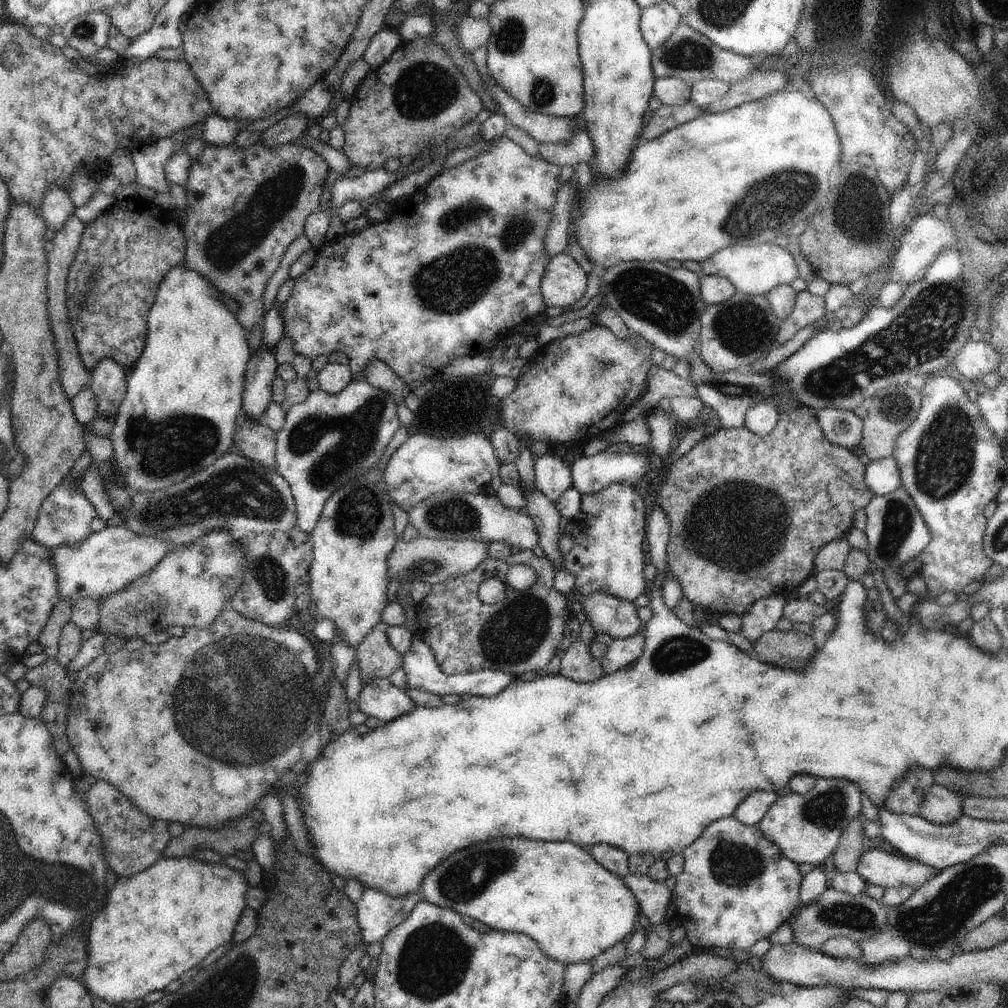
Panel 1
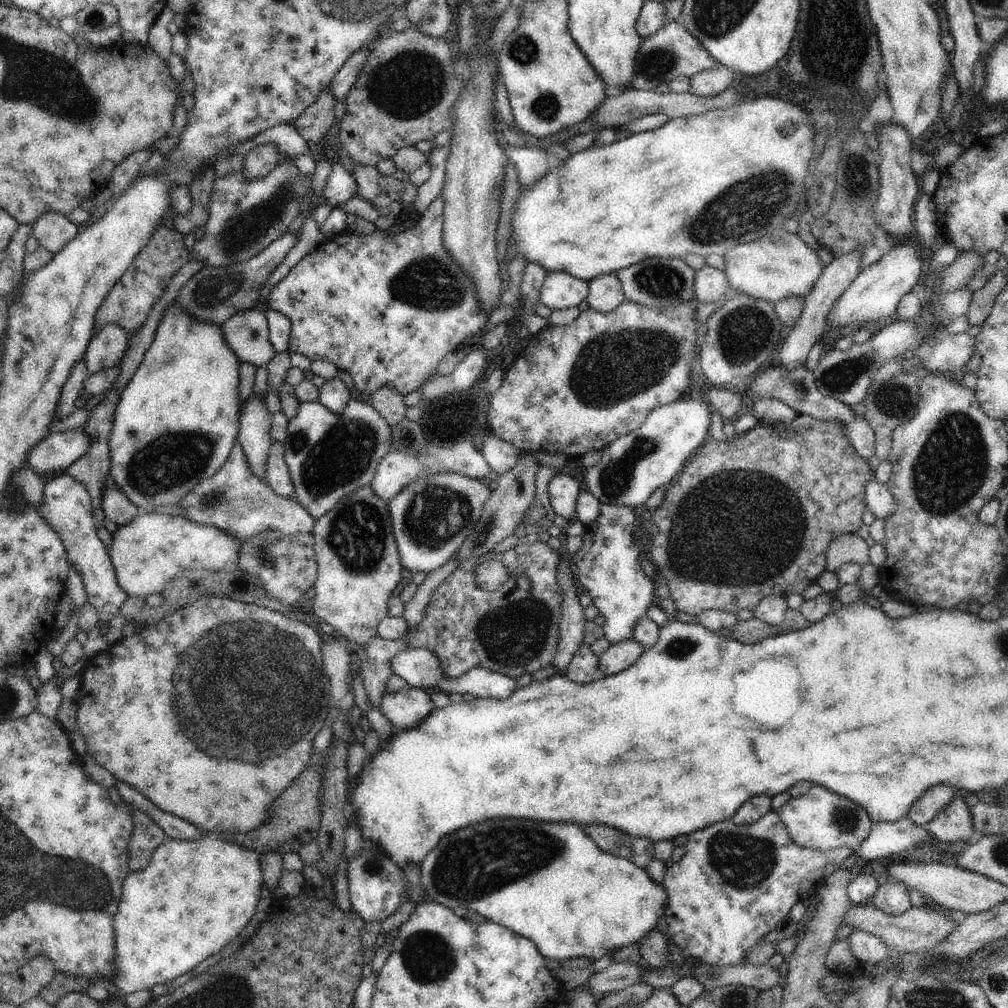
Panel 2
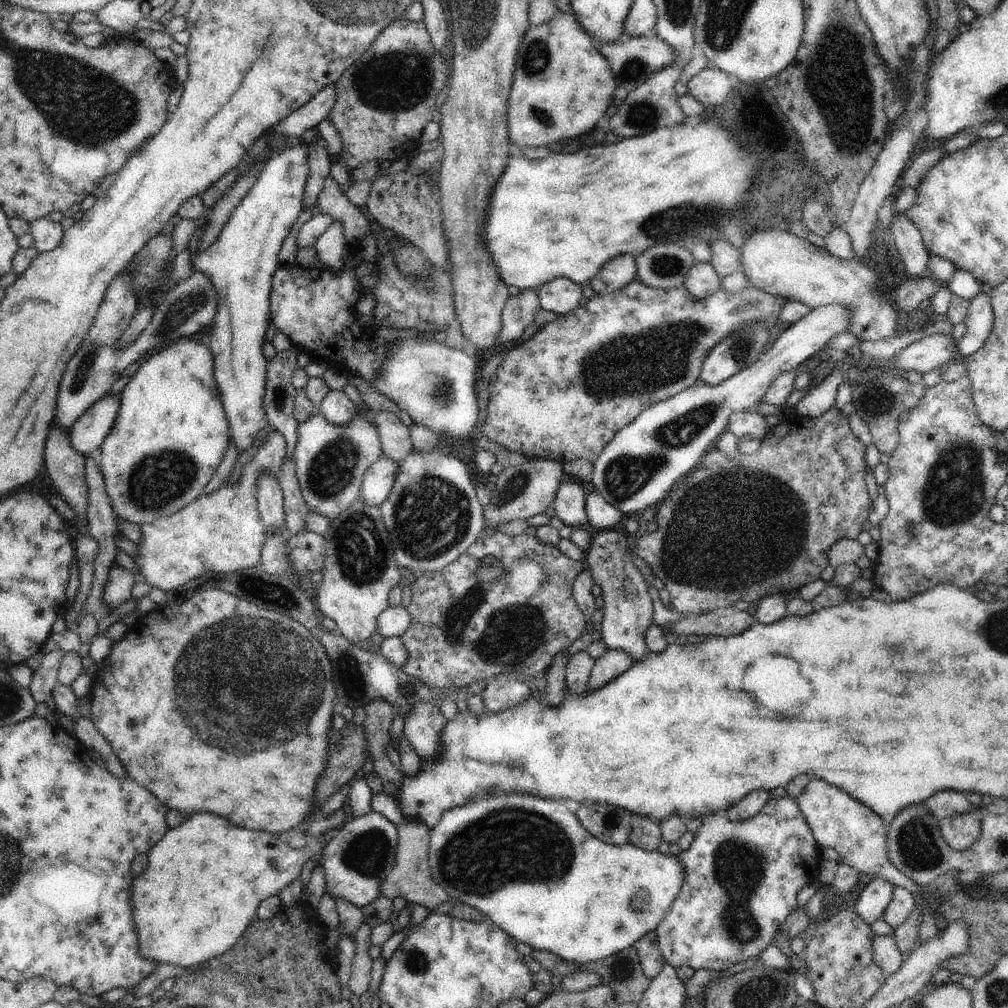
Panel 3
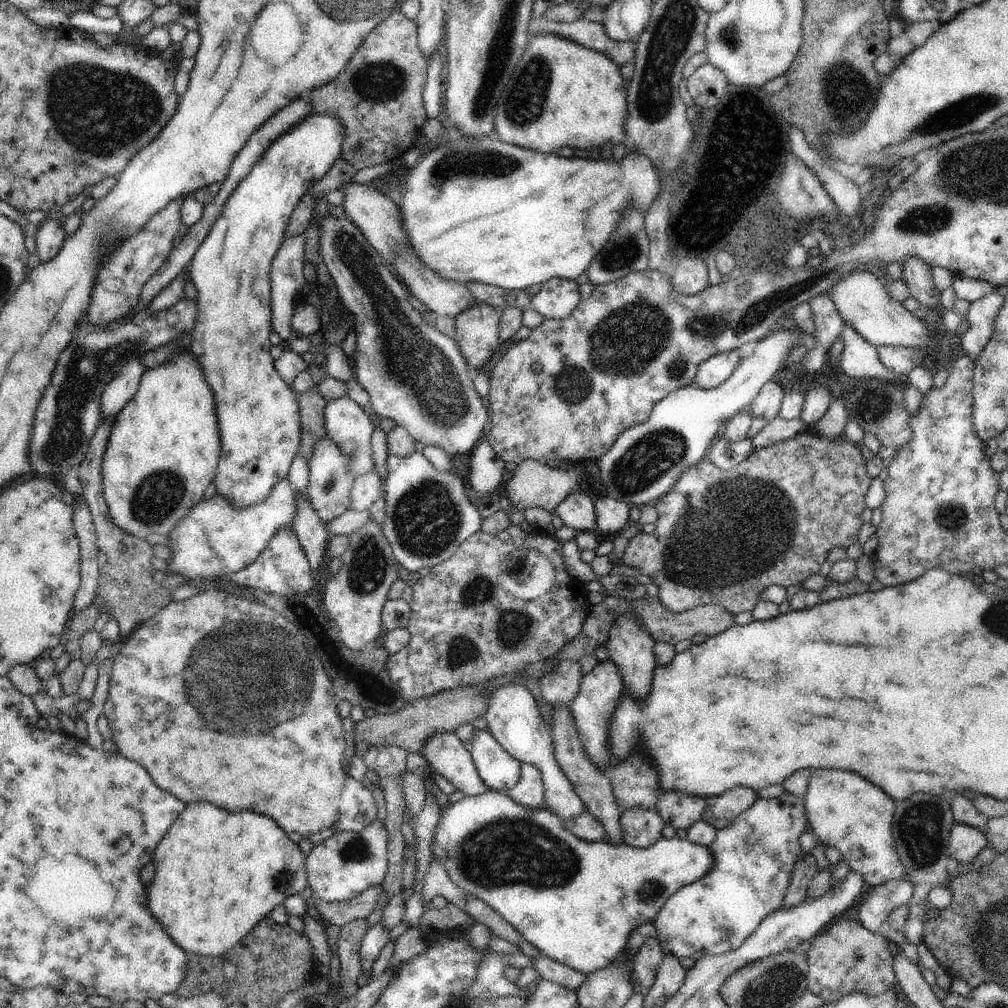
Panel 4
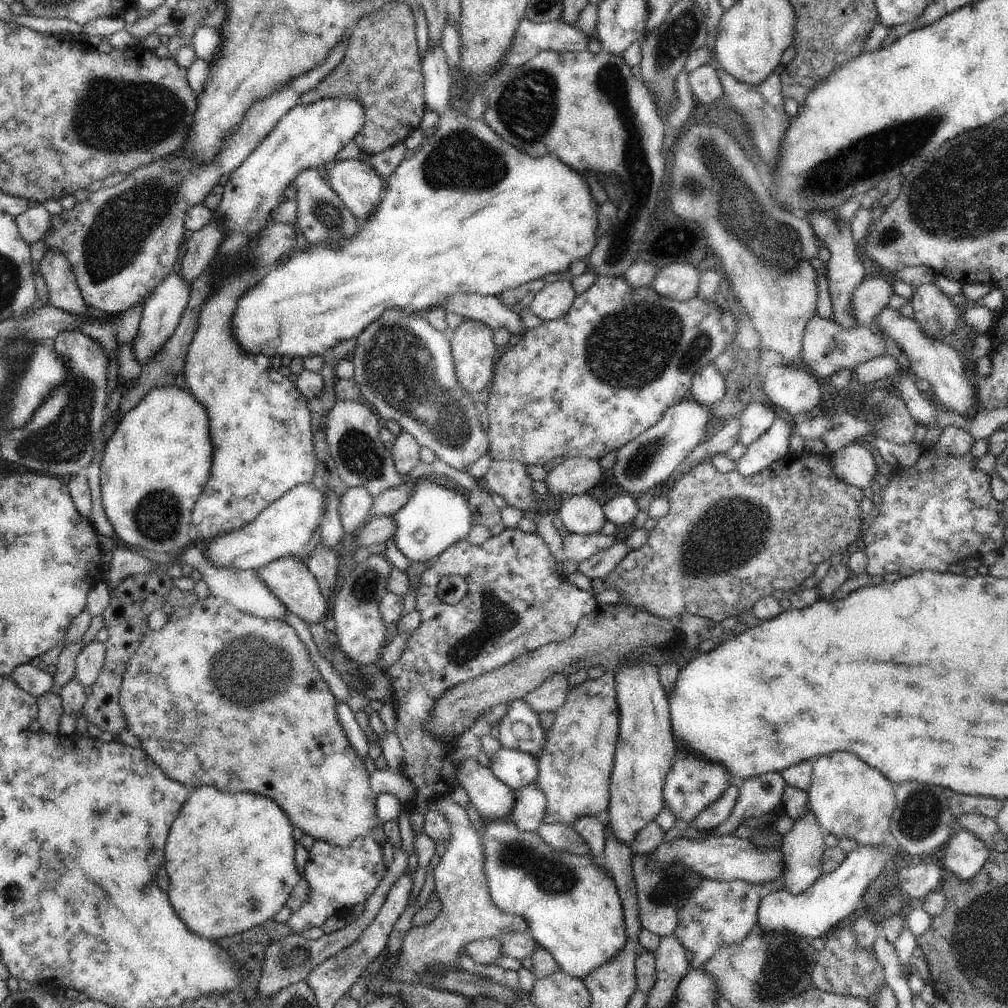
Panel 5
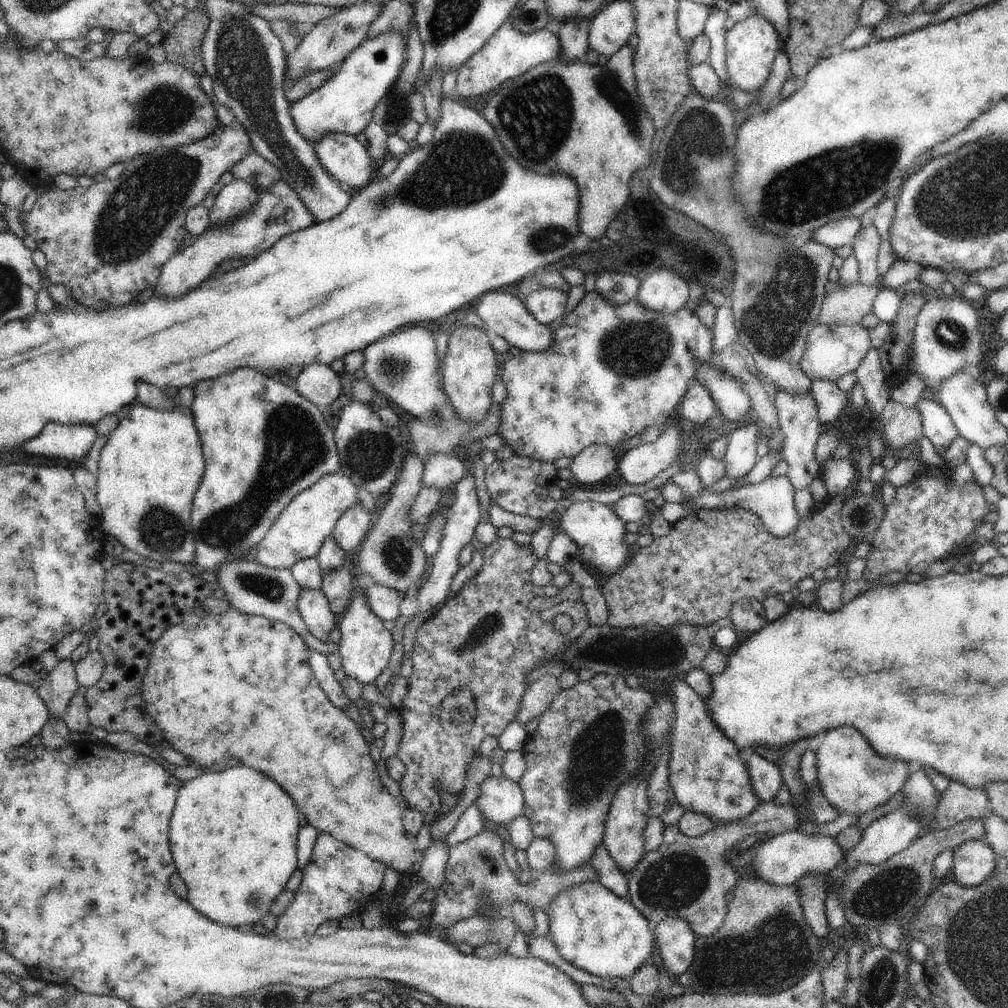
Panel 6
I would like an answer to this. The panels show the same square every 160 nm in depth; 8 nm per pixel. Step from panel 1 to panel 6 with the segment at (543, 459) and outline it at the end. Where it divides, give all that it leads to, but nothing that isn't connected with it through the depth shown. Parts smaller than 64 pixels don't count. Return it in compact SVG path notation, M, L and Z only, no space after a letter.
M576 501L561 511L558 520L558 529L569 534L577 545L581 546L581 560L583 564L590 566L589 571L606 580L623 568L633 549L625 541L626 523L608 505L593 501Z

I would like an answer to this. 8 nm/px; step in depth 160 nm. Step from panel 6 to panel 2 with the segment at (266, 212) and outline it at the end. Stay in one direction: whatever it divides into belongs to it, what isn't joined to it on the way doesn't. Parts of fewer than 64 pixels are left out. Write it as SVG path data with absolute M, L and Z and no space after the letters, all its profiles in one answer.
M83 426L78 430L50 434L28 454L28 466L36 474L66 472L91 447Z

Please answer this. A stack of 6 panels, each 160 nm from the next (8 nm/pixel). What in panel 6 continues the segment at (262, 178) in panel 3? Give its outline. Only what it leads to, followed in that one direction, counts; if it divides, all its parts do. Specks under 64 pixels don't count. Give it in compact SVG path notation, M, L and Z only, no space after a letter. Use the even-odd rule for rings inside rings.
M389 30L377 39L360 43L341 63L334 66L333 77L302 100L291 104L290 112L296 130L311 144L316 145L324 135L344 133L358 136L368 126L372 111L381 98L387 96L398 80L401 66L406 61L405 39L399 31ZM246 372L246 380L198 382L192 414L206 458L202 484L196 491L191 510L191 525L195 533L194 568L197 570L211 571L223 562L250 558L250 552L259 545L276 517L298 493L324 475L341 470L334 431L326 424L319 406L297 390L292 390L288 384L262 376L260 372Z

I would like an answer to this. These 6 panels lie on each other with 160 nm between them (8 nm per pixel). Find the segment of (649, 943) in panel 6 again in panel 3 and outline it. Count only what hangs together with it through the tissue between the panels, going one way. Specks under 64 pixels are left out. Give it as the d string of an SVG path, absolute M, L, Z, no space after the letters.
M490 796L470 803L463 807L456 807L446 811L439 823L430 832L429 863L431 876L440 888L447 892L457 903L473 906L486 914L488 920L505 930L516 941L525 942L538 952L548 951L558 955L563 961L578 964L588 964L596 960L604 960L616 952L624 950L638 943L645 934L656 931L658 926L670 910L676 895L680 892L684 878L684 870L676 856L678 852L671 849L670 854L663 855L657 850L649 853L628 842L622 846L608 844L592 836L578 818L560 802L540 800L532 796Z

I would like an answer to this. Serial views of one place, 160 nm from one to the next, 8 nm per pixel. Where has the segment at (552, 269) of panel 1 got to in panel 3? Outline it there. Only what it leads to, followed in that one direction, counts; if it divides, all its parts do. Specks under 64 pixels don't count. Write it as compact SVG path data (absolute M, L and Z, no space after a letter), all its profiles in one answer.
M558 277L538 287L541 308L556 315L568 314L579 306L584 288L568 277Z

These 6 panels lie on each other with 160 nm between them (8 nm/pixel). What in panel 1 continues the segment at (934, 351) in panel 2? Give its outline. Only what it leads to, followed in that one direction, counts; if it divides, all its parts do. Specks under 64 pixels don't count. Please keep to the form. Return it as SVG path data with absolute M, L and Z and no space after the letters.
M968 341L954 359L952 373L964 374L966 378L977 382L990 371L996 371L1001 364L999 353L986 341Z

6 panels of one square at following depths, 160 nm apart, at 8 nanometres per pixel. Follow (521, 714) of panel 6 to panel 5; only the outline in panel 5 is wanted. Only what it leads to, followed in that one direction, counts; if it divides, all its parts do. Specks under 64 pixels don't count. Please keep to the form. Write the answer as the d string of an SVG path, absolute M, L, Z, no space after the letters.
M564 673L550 674L549 677L523 699L537 713L557 711L567 699L571 689L568 676Z

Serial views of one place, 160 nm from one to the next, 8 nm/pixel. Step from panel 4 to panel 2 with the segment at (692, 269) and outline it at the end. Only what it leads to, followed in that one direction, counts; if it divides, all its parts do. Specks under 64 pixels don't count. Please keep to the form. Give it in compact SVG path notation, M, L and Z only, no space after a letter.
M705 265L695 274L693 291L697 302L721 302L730 293L729 280L723 270Z

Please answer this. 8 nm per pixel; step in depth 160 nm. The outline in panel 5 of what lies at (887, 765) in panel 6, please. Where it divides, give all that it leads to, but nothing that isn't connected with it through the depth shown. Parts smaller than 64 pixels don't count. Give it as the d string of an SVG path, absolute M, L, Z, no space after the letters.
M836 752L832 756L820 758L814 764L814 772L807 790L808 804L824 834L834 835L838 840L850 838L856 840L859 846L880 849L890 842L889 826L896 806L895 790L890 780L886 780L878 770L866 766L858 756Z

